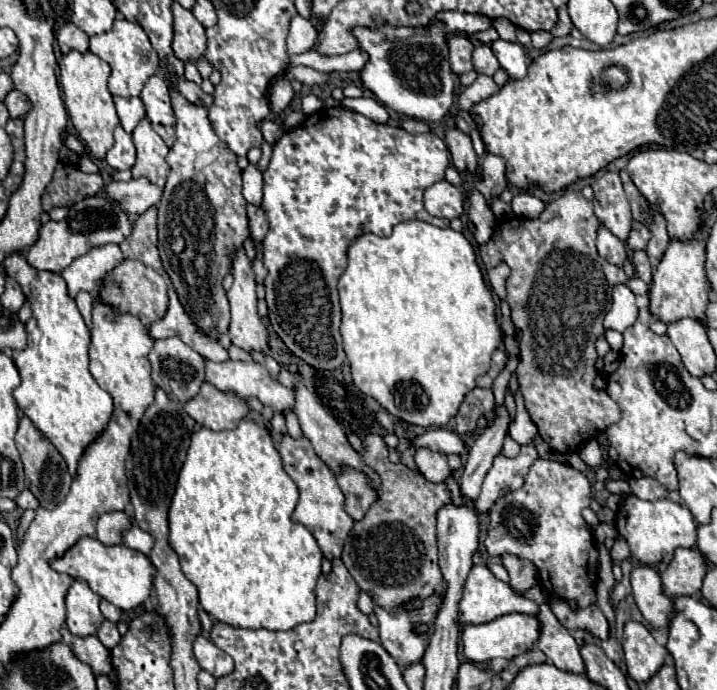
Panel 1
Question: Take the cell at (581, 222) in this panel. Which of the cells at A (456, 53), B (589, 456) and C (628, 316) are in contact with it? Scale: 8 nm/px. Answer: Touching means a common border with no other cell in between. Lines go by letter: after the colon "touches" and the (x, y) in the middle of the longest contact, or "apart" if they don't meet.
A: apart
B: touches (585, 442)
C: touches (611, 304)

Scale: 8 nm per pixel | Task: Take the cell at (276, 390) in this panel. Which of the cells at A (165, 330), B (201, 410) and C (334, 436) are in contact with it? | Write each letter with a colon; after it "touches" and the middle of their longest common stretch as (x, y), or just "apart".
A: touches (216, 361)
B: touches (225, 392)
C: touches (294, 398)

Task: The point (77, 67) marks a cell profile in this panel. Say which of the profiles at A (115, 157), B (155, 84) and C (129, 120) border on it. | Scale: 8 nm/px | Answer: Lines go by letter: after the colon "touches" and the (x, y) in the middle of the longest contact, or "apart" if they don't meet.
A: touches (113, 142)
B: apart
C: touches (116, 110)

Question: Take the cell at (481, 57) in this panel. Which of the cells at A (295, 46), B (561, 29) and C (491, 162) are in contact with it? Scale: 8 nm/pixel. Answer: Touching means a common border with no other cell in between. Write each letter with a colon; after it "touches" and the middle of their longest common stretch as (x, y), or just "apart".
A: apart
B: apart
C: apart

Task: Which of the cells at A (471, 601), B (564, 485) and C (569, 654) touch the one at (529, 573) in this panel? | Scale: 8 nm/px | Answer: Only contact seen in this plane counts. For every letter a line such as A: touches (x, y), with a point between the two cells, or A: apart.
A: touches (514, 589)
B: touches (525, 559)
C: touches (529, 588)

